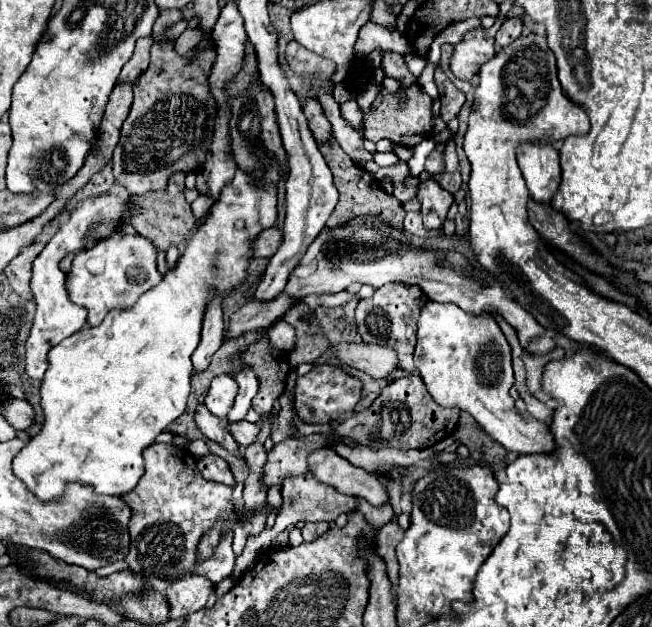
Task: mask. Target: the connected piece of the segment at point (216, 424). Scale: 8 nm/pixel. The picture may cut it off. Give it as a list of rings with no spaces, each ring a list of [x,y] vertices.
[[[199,403],[199,405],[197,405],[197,411],[195,411],[195,423],[197,423],[199,431],[201,431],[207,439],[219,441],[219,443],[225,445],[229,451],[237,453],[237,443],[235,443],[235,439],[229,435],[225,423],[219,421],[217,417],[213,417],[205,403]]]

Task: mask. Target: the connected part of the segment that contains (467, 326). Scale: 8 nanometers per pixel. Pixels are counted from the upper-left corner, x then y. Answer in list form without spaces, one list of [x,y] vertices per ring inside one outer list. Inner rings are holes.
[[[429,301],[419,315],[415,367],[427,391],[441,407],[459,407],[475,417],[481,429],[515,453],[543,453],[553,449],[553,439],[543,421],[517,411],[509,389],[513,387],[511,349],[499,325],[487,313],[473,317],[455,303]]]

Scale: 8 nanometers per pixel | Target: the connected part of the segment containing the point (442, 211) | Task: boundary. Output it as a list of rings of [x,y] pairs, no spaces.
[[[425,179],[417,187],[417,201],[421,203],[423,225],[431,231],[445,223],[447,211],[453,205],[453,195],[445,191],[435,179]]]

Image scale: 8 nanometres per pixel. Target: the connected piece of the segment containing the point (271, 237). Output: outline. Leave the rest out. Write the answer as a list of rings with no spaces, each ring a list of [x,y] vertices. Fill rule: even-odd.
[[[279,227],[265,229],[253,241],[255,241],[253,243],[253,257],[271,257],[281,243],[281,229]]]

